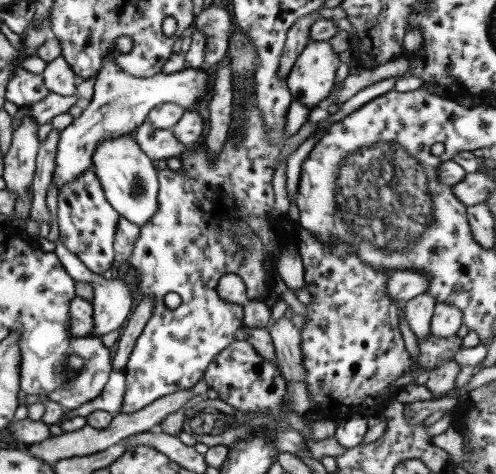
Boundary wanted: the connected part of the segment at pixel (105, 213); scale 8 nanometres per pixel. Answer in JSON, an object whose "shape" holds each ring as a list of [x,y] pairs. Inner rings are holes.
{"shape":[[[90,167],[61,188],[57,196],[58,240],[92,273],[100,274],[114,266],[113,236],[119,216],[104,198],[97,177]]]}

